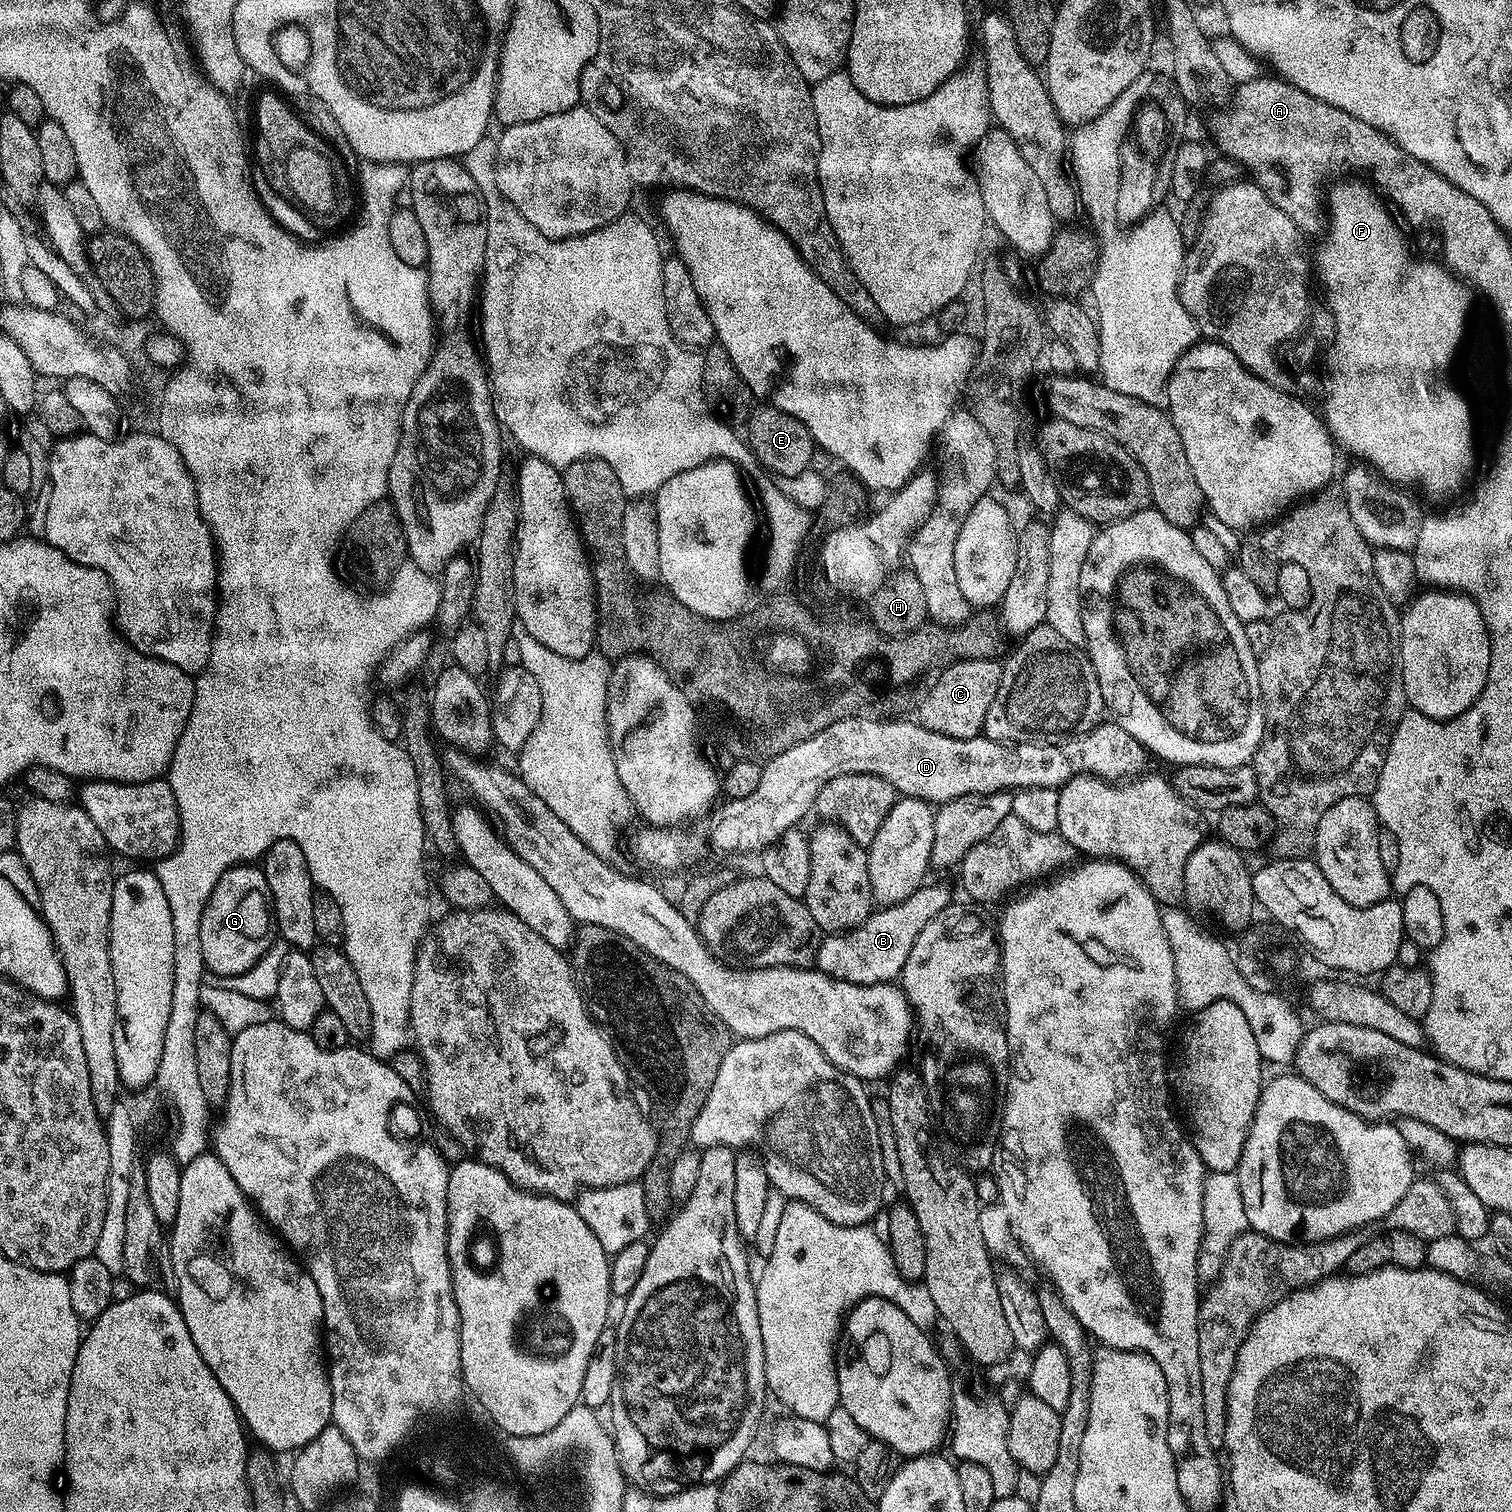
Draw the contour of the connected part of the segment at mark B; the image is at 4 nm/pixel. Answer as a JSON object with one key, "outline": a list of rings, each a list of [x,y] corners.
{"outline":[[[921,884],[910,898],[873,911],[856,928],[823,937],[818,946],[815,967],[842,982],[855,984],[886,984],[895,981],[906,966],[906,957],[914,946],[918,934],[937,915],[953,903],[954,896],[944,884]]]}

